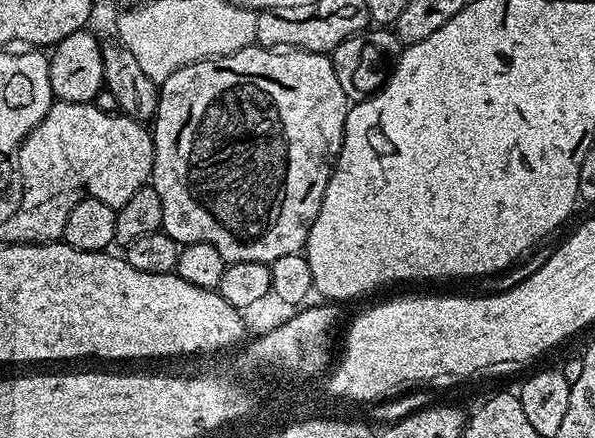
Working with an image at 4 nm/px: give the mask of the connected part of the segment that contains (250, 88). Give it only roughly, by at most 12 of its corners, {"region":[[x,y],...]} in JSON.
{"region":[[250,46],[160,81],[151,187],[178,246],[301,252],[351,102]]}

